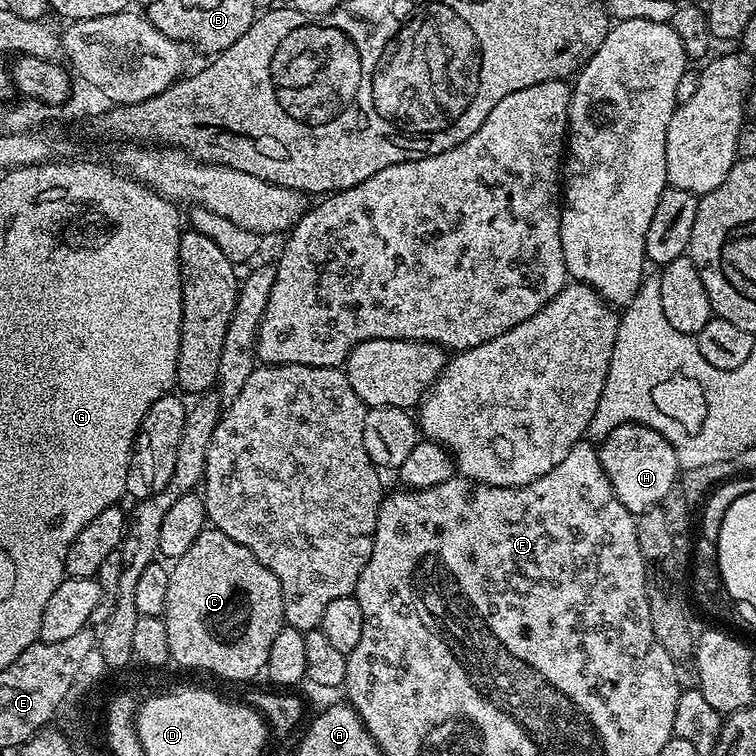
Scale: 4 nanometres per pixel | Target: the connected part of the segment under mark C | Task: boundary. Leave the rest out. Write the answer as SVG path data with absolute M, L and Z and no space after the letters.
M208 526L205 527L202 534L198 534L198 538L194 538L194 546L190 546L190 550L186 550L186 554L182 554L171 565L166 586L166 606L162 619L166 626L166 638L170 638L170 654L173 665L181 664L184 668L197 668L200 672L213 672L214 675L221 676L224 680L252 680L256 675L261 675L264 672L266 658L270 658L270 645L274 643L278 630L285 627L282 586L278 582L278 578L274 578L274 574L270 574L270 570L266 570L266 566L262 566L262 562L258 562L258 558L254 558L254 554L249 548L238 546L238 542L234 542L234 538L226 538L226 534L222 534L222 530Z

